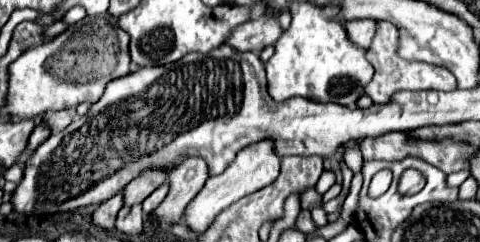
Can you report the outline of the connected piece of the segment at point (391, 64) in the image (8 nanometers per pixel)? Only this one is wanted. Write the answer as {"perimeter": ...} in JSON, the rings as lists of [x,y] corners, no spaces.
{"perimeter":[[[379,22],[379,30],[375,32],[375,38],[367,50],[367,60],[371,62],[371,66],[375,68],[375,76],[367,86],[367,94],[373,98],[373,102],[389,102],[393,98],[393,94],[401,92],[401,90],[455,90],[457,82],[455,76],[441,66],[433,66],[427,62],[409,62],[403,60],[401,56],[397,56],[397,48],[399,48],[399,30],[395,26],[391,26],[389,22]]]}

